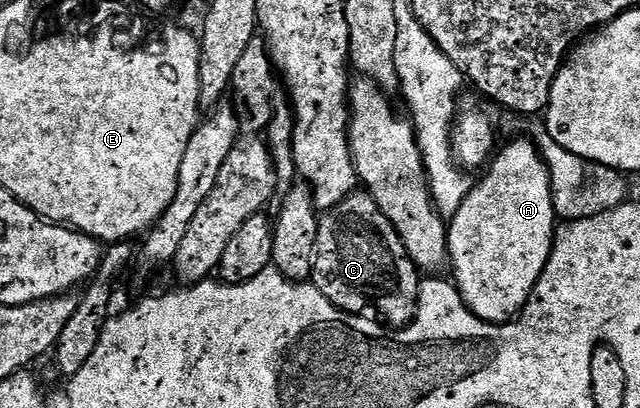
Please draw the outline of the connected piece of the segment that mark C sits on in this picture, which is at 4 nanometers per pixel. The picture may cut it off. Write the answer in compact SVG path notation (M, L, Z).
M365 191L351 193L336 207L321 214L312 283L338 309L357 317L372 317L391 330L406 328L418 313L420 270L408 255L384 211L380 211L374 198Z

